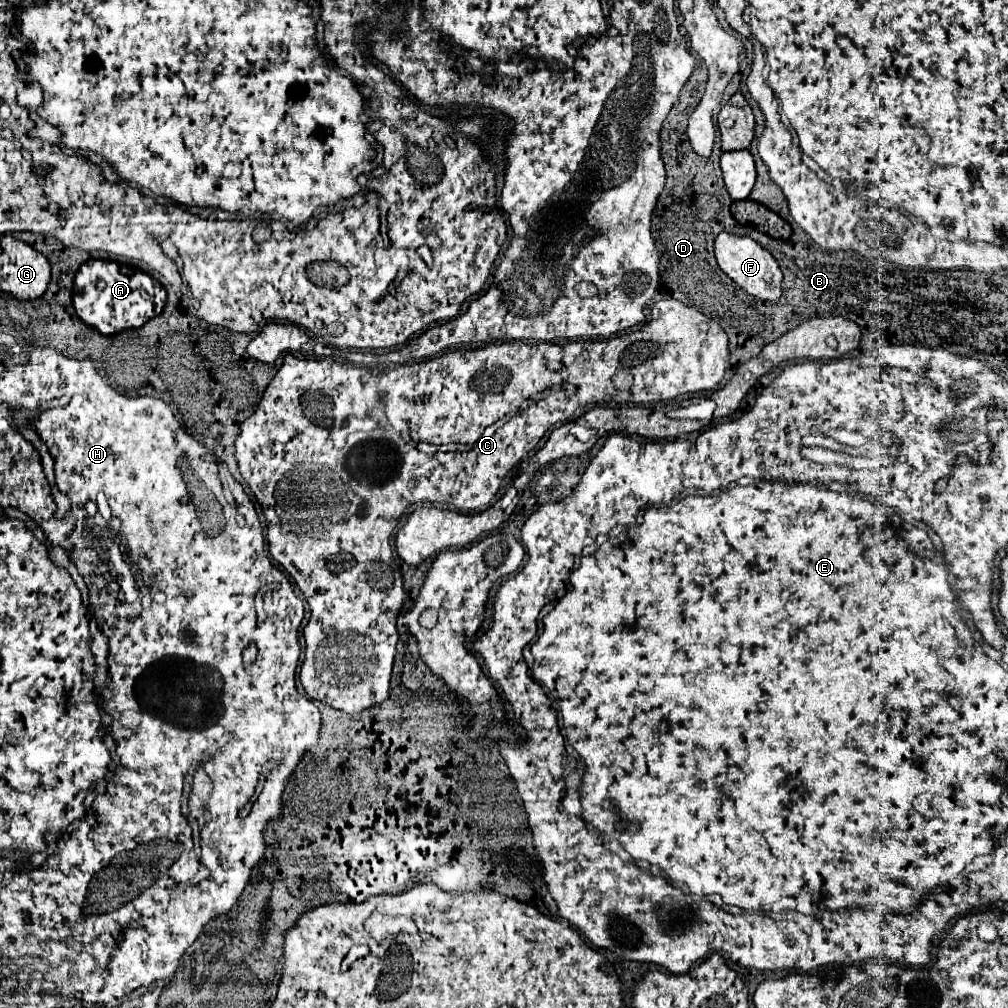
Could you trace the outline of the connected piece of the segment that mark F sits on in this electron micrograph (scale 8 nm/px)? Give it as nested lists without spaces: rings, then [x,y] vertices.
[[[720,233],[714,241],[714,255],[720,269],[748,295],[776,303],[782,297],[782,273],[776,259],[750,237]]]

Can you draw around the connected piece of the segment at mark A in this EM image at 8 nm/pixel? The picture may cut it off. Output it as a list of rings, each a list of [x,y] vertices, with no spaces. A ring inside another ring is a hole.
[[[90,259],[74,277],[72,301],[80,321],[102,335],[114,335],[124,329],[138,329],[152,317],[160,315],[166,305],[166,291],[156,279],[136,267],[120,265],[116,261]]]

